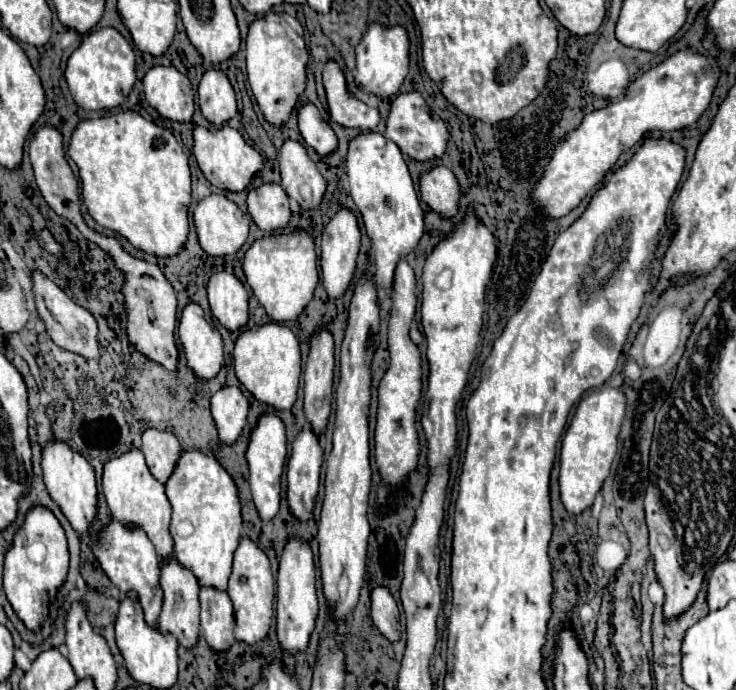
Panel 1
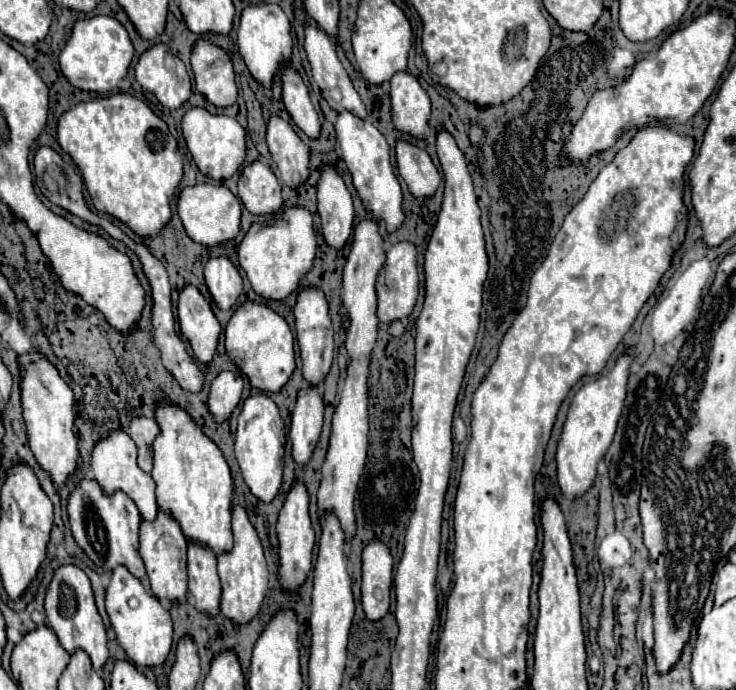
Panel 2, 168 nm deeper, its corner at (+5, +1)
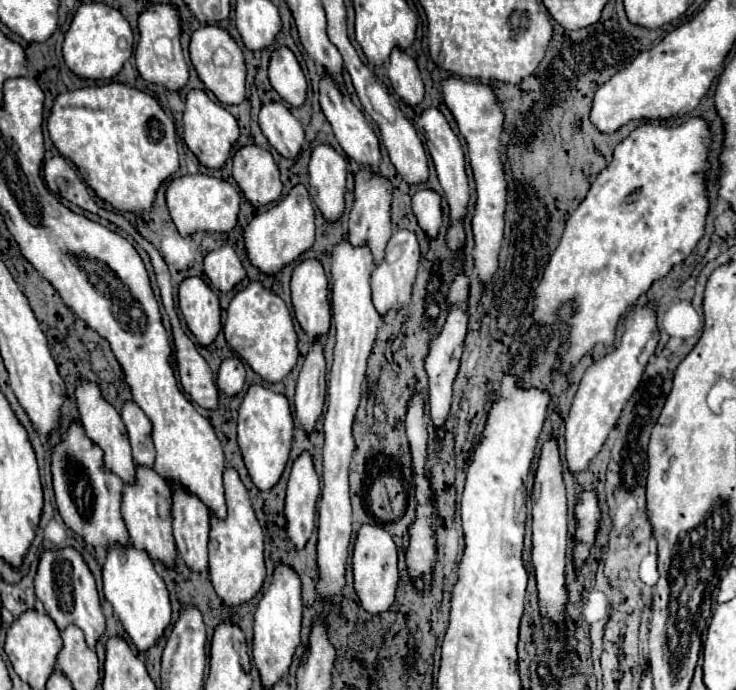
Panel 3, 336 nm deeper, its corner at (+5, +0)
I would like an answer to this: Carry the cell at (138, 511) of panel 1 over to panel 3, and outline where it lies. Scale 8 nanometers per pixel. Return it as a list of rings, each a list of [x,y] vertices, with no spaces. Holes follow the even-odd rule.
[[[79,381],[77,391],[77,407],[79,407],[79,415],[81,415],[81,423],[83,429],[87,433],[87,437],[93,441],[93,445],[103,449],[103,467],[115,475],[119,475],[125,483],[135,483],[135,461],[131,457],[131,445],[127,439],[127,429],[119,417],[119,413],[115,411],[113,405],[109,405],[103,397],[101,391],[95,383],[89,381]]]

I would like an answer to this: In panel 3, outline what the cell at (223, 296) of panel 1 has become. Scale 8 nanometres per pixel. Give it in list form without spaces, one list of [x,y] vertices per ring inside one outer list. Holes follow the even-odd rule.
[[[223,245],[221,249],[207,253],[205,275],[215,289],[219,289],[221,293],[229,293],[245,277],[245,269],[235,249],[231,245]]]

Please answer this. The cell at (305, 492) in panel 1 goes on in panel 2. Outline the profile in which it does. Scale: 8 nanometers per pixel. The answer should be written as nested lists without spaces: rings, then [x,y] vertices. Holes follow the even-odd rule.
[[[307,386],[297,394],[297,402],[291,414],[289,438],[293,444],[293,458],[299,464],[307,464],[313,448],[319,440],[323,426],[323,398],[317,386]]]

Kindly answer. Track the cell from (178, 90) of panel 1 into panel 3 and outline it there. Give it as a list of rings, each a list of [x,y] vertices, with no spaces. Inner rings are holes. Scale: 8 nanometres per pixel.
[[[151,5],[145,13],[139,15],[139,45],[135,51],[139,75],[155,85],[163,85],[169,91],[179,91],[189,81],[189,69],[179,43],[179,17],[171,5]]]

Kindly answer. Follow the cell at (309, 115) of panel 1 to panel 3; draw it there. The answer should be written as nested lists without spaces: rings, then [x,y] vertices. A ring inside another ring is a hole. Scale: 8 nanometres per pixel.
[[[275,49],[269,61],[269,81],[285,103],[299,109],[307,99],[307,79],[301,71],[299,61],[287,49]]]

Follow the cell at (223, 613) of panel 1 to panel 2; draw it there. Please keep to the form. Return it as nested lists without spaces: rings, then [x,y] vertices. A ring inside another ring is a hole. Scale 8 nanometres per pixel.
[[[187,542],[187,578],[195,608],[207,614],[217,614],[221,602],[221,584],[217,576],[215,552],[211,548]]]

